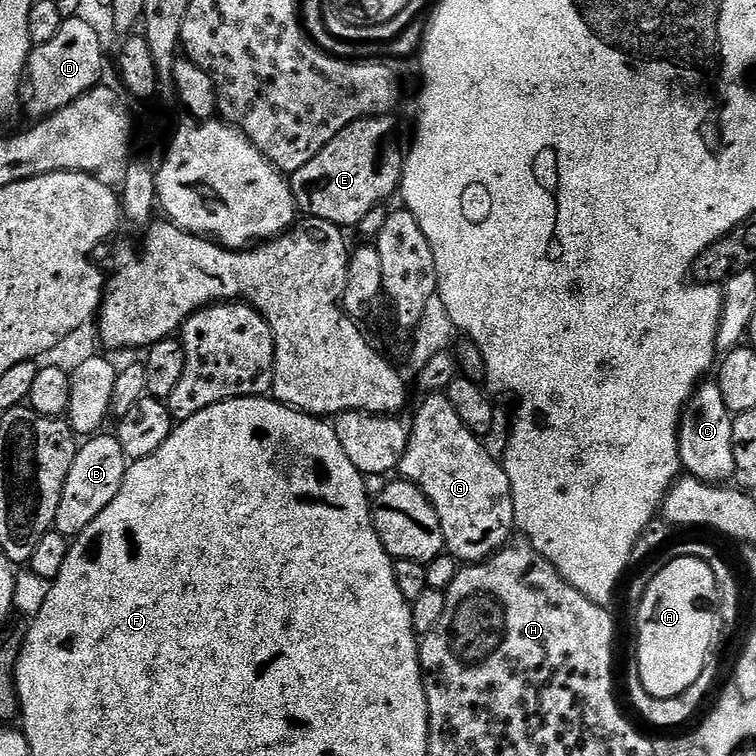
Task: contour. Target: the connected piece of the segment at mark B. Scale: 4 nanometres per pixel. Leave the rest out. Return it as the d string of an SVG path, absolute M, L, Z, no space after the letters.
M97 434L85 439L76 449L74 466L70 466L70 474L66 474L66 486L62 490L62 502L58 502L55 531L69 538L80 535L114 498L118 498L118 490L122 490L124 475L128 473L130 463L124 455L119 439L115 435Z

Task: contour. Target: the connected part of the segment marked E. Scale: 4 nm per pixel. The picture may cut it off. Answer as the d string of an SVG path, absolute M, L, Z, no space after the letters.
M395 115L367 116L356 120L346 130L342 130L333 140L326 142L306 166L302 166L296 172L291 173L290 183L292 193L296 199L297 209L316 220L325 220L328 226L339 226L348 230L351 224L360 224L383 200L397 195L400 178L404 175L405 149L400 149L400 124Z

